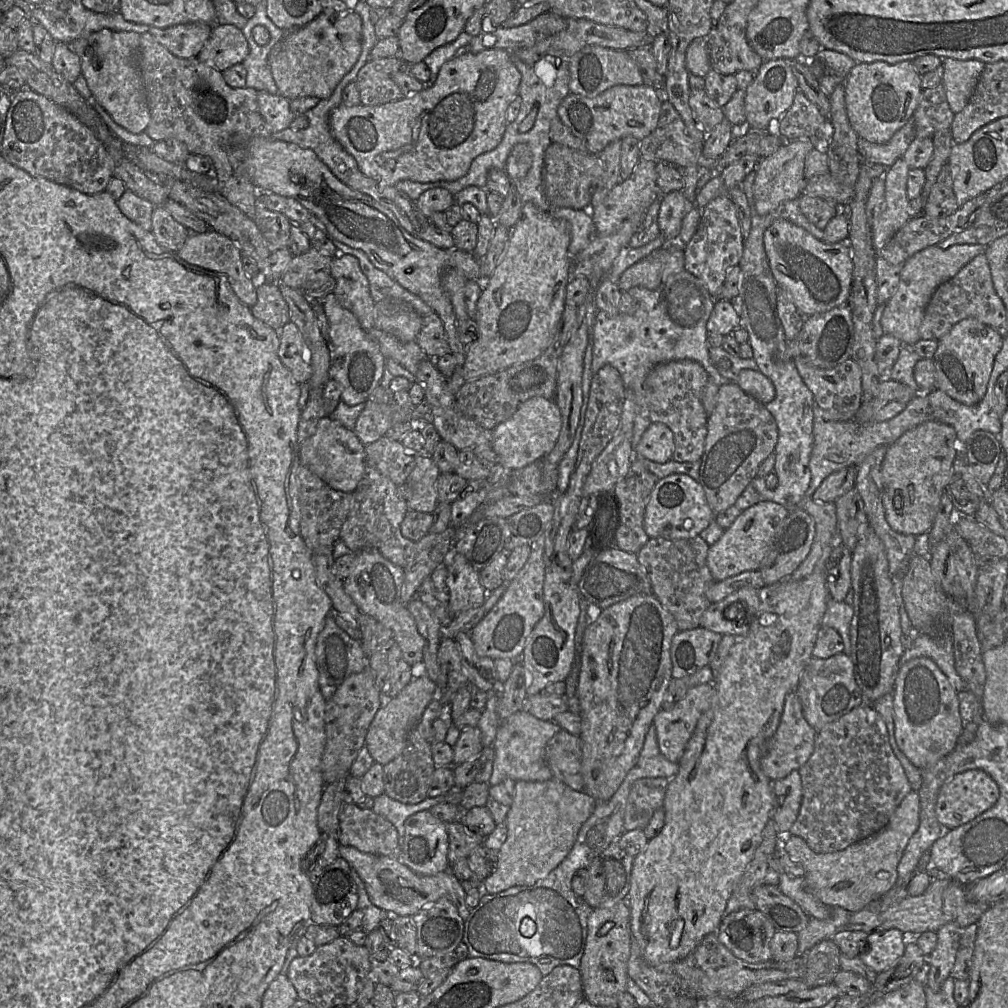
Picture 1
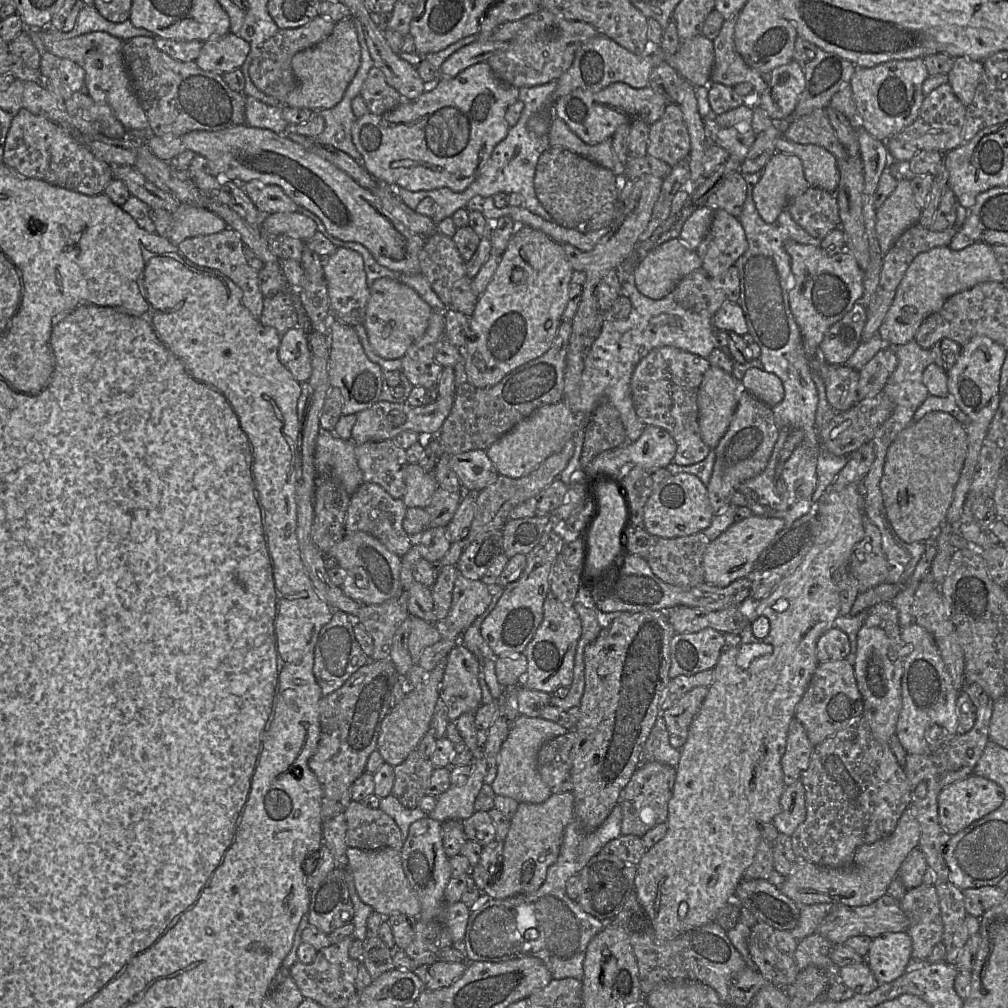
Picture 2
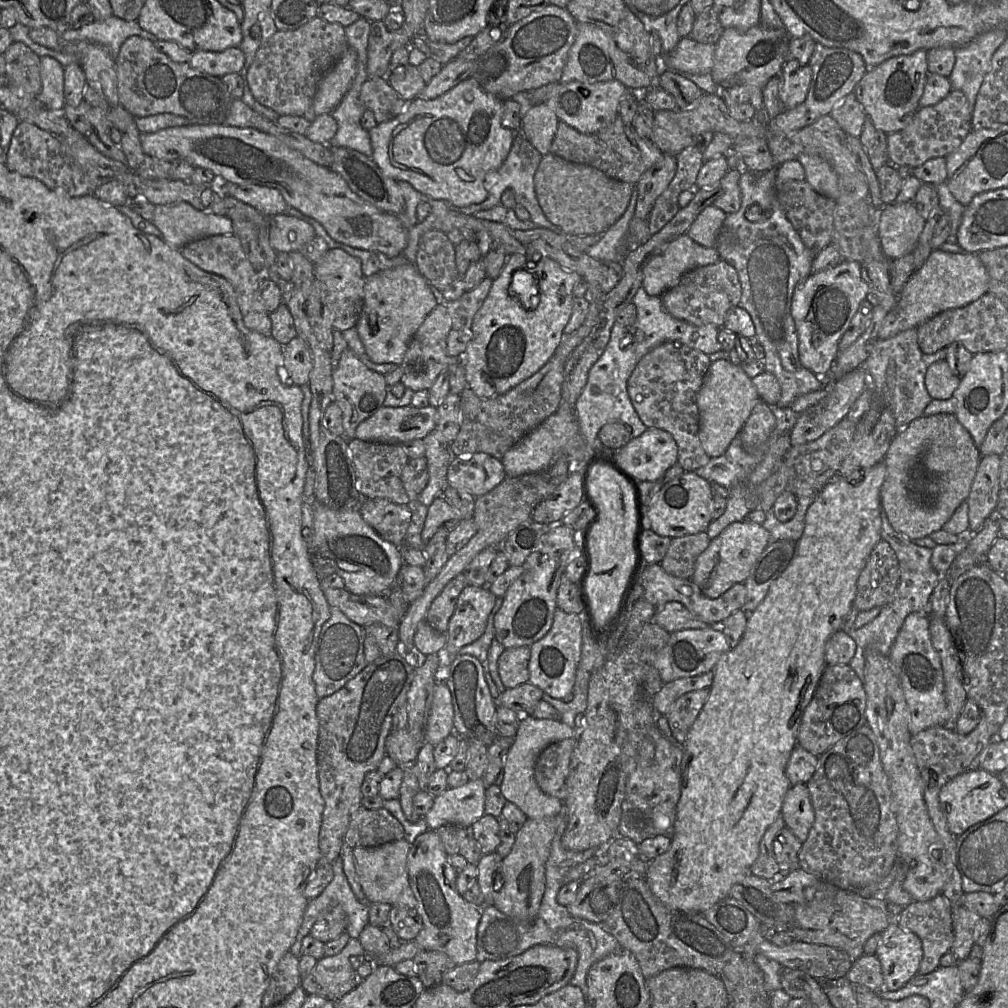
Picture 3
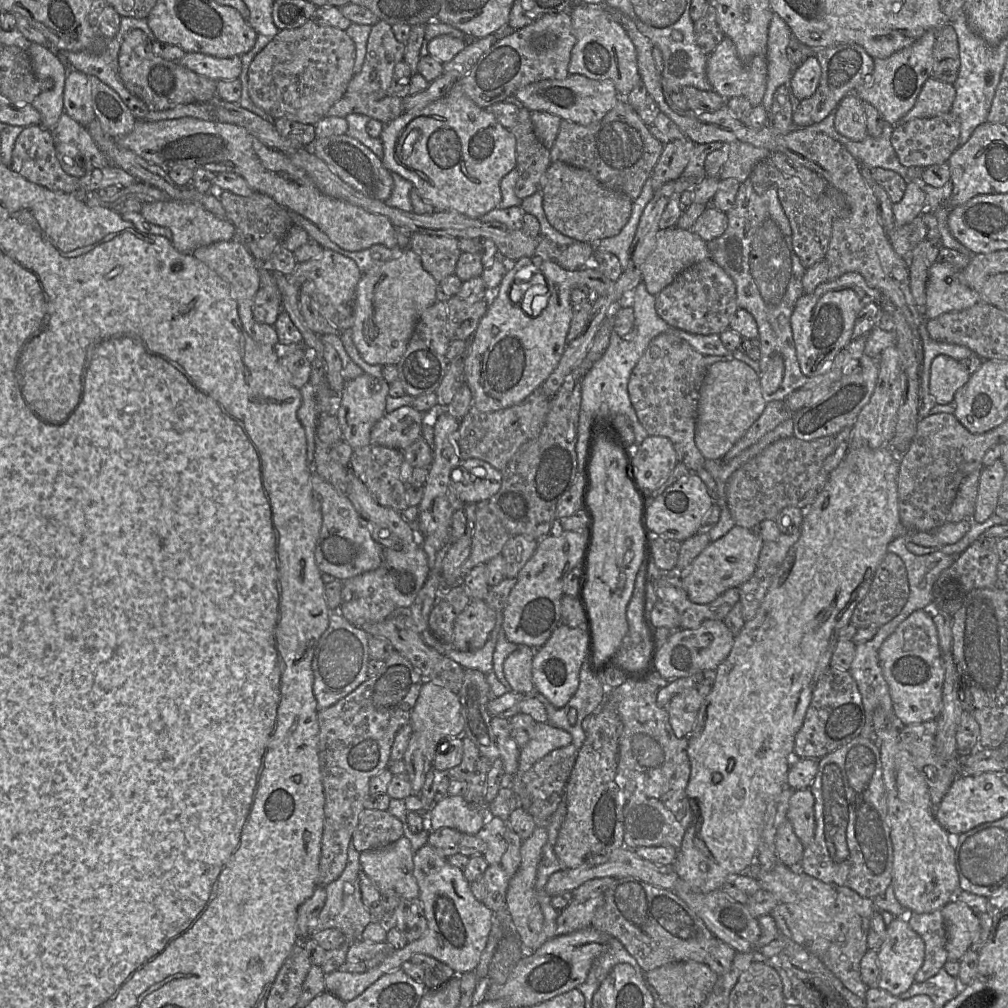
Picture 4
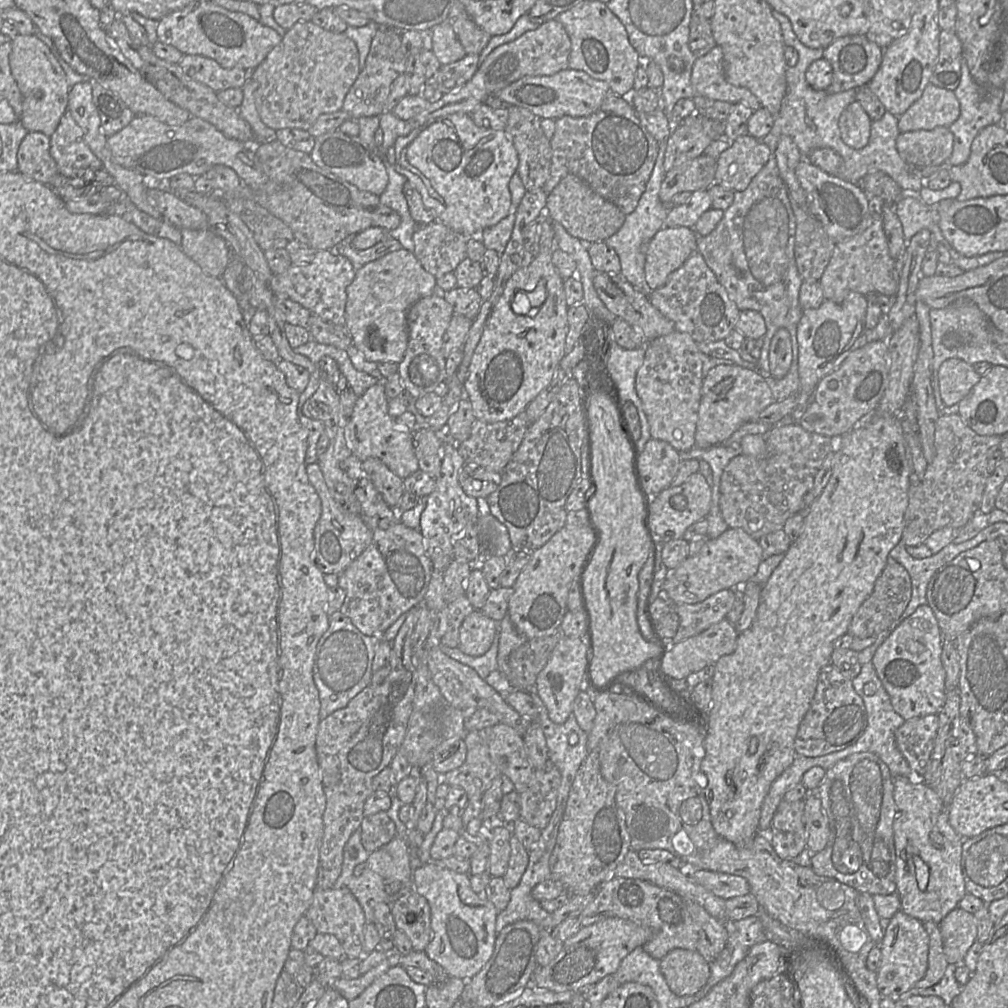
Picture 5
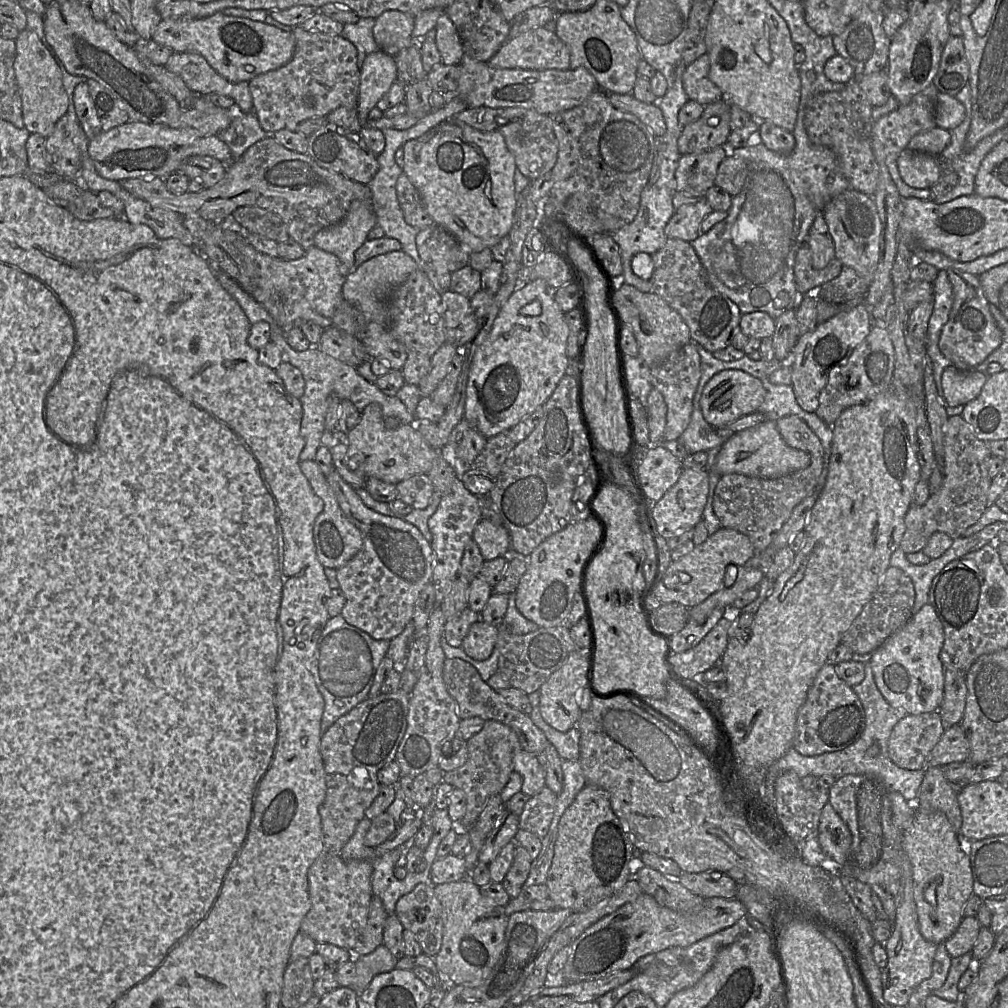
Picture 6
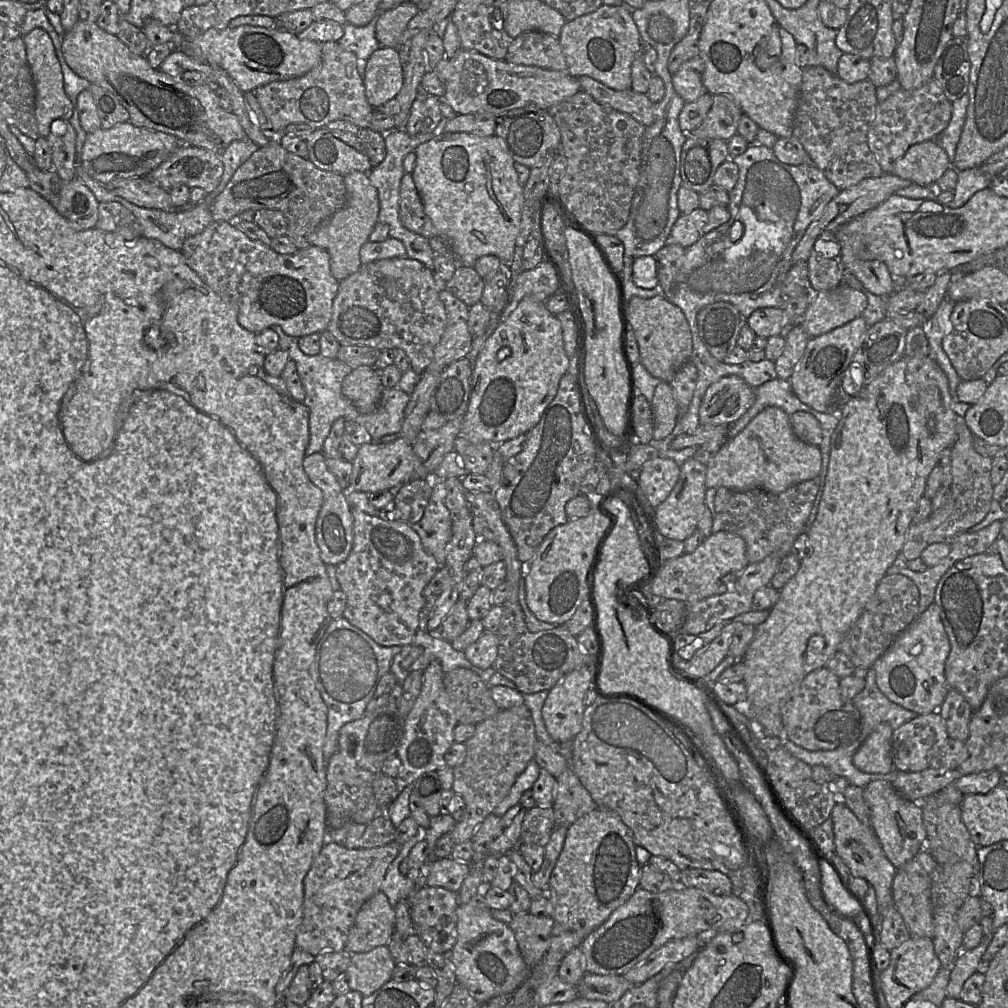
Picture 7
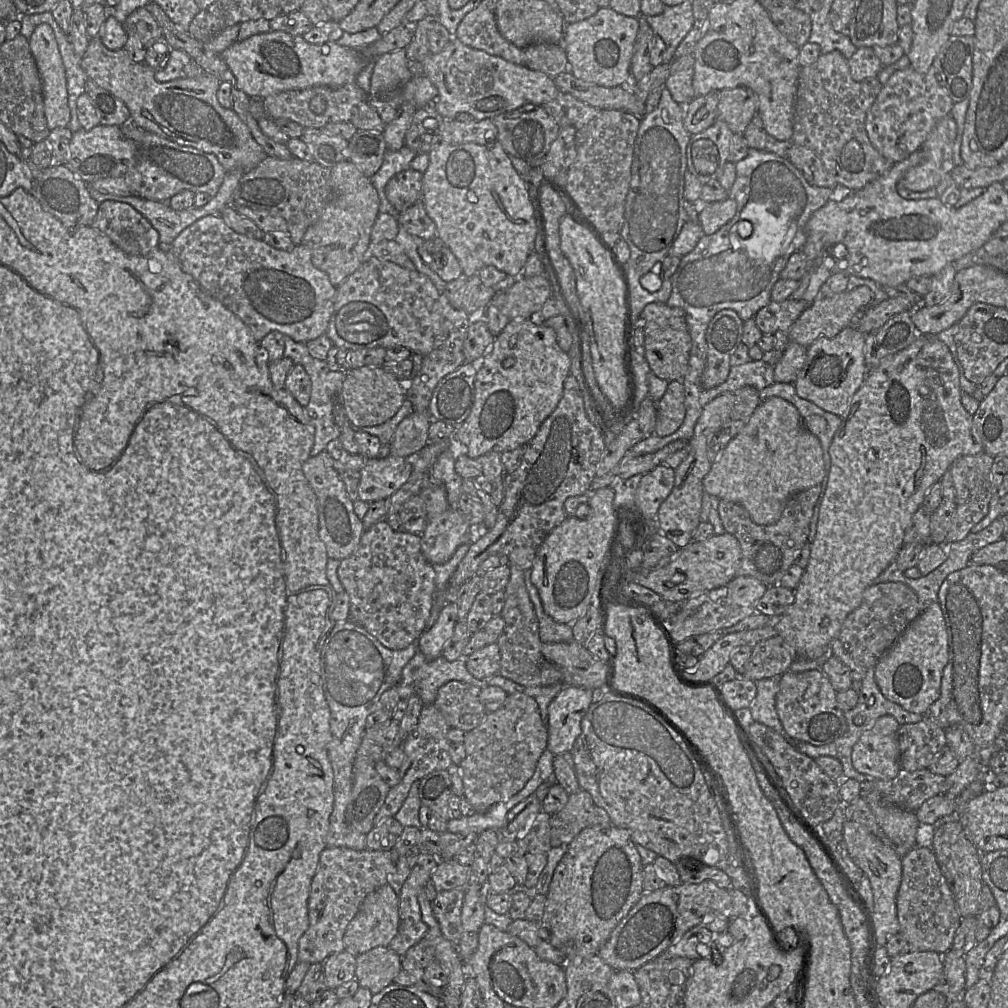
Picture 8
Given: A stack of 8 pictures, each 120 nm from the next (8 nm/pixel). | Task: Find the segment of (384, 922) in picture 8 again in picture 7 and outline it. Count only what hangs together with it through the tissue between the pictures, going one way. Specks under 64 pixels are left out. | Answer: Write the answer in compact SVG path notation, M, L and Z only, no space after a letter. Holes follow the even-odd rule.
M379 891L363 904L356 915L345 950L355 954L387 946L394 931L395 909L387 896Z

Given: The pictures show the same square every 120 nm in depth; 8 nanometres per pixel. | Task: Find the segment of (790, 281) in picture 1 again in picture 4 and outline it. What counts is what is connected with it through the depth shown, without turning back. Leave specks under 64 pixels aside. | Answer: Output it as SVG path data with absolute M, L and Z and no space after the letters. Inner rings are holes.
M849 272L820 284L813 293L804 293L791 316L793 338L802 373L811 378L820 375L836 355L851 341L860 310L869 303L881 302L882 293L871 288L862 275Z

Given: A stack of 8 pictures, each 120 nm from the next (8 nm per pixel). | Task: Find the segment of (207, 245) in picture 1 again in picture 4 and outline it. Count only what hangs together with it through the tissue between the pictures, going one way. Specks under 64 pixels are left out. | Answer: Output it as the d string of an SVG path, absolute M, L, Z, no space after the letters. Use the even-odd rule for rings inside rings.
M236 233L234 238L229 241L220 241L199 247L191 254L228 283L236 300L238 315L246 333L259 344L278 347L278 336L274 326L259 323L253 317L253 302L260 288L260 265L246 246L236 237Z

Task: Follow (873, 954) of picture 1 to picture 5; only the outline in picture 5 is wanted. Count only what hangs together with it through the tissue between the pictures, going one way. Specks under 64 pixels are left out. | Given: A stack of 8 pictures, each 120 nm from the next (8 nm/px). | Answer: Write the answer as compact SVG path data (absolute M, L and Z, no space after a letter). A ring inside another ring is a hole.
M900 909L890 918L883 939L874 946L879 946L881 950L880 966L876 972L879 992L891 998L905 996L923 978L927 970L929 936L923 923Z

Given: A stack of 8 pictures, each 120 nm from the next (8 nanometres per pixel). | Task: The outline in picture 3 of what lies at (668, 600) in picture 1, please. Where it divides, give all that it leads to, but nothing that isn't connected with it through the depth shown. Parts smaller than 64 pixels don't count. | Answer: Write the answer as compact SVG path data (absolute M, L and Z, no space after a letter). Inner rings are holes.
M706 531L672 538L661 567L672 576L691 579L696 560L710 541Z

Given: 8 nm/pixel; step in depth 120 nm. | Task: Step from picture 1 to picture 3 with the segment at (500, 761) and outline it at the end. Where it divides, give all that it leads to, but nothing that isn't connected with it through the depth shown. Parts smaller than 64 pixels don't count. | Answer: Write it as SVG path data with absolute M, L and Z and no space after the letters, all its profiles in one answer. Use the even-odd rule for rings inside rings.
M532 715L520 716L517 733L505 758L504 777L500 789L506 800L518 806L528 818L552 817L559 813L564 813L566 818L563 801L545 794L538 787L534 770L537 758L544 748L557 741L574 737L576 737L576 729L560 720L539 719Z

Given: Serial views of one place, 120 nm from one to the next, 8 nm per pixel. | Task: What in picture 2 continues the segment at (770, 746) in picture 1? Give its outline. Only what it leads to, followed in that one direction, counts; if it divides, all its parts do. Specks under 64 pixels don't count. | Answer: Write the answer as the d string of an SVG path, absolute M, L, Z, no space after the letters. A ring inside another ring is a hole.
M793 718L789 725L785 753L781 759L786 786L801 778L802 772L809 766L813 748L804 726Z

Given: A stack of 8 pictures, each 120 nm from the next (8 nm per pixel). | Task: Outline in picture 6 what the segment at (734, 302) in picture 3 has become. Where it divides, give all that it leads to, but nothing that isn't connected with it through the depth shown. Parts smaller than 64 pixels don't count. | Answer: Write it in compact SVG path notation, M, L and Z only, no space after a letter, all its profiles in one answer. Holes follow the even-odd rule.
M667 238L665 245L653 256L653 261L651 293L660 296L681 315L690 329L691 342L703 346L710 353L730 346L734 336L740 331L742 314L730 298L708 283L705 268L691 243Z

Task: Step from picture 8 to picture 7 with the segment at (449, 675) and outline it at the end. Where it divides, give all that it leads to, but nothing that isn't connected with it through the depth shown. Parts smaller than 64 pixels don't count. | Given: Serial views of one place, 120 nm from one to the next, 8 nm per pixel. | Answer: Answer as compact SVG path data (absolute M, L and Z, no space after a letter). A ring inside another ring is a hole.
M418 630L414 640L402 646L401 651L394 656L391 672L398 682L402 682L410 672L424 671L433 660L439 661L444 674L458 667L467 668L474 671L486 684L496 673L493 666L488 669L474 666L464 652L454 649L451 643L441 637L441 630L431 632Z

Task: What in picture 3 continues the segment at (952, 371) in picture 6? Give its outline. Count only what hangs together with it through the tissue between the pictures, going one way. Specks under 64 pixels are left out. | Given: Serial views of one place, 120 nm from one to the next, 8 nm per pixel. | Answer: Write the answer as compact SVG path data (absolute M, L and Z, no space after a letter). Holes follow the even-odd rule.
M939 360L931 364L925 376L928 394L932 399L937 400L950 399L960 381L961 377L953 374L946 360Z

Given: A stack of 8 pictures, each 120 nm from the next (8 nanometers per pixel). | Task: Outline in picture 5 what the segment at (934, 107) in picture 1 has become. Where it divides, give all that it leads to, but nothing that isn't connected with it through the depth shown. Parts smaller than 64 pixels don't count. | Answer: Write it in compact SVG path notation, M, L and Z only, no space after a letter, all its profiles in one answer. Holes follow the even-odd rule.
M949 127L901 132L896 139L900 157L913 168L947 164L954 146Z

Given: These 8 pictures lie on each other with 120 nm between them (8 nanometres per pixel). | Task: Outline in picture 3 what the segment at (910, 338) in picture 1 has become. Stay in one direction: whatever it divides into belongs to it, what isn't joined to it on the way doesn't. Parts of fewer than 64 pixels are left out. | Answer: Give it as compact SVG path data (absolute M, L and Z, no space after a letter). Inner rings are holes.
M932 250L925 263L913 272L902 287L897 304L882 321L878 338L891 338L900 332L919 327L945 310L966 306L988 292L988 284L989 276L978 254Z

